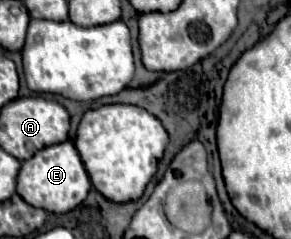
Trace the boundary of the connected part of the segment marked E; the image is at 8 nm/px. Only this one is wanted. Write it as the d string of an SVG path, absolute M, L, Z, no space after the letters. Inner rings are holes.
M61 142L39 150L21 164L21 172L17 176L17 194L31 206L55 214L65 214L79 206L87 198L89 190L91 180L73 142Z

